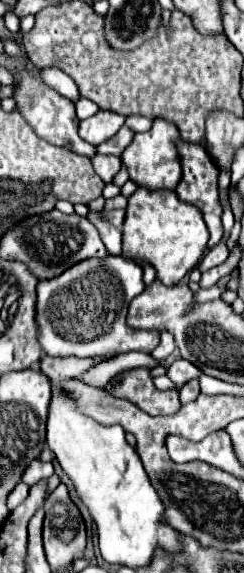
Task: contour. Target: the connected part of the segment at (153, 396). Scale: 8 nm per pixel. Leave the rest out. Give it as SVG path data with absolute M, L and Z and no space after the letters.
M131 369L125 371L121 381L117 385L109 383L107 389L121 399L133 401L141 411L149 415L173 415L181 409L179 401L179 389L167 389L159 391L153 385L153 379L149 375L149 369Z

